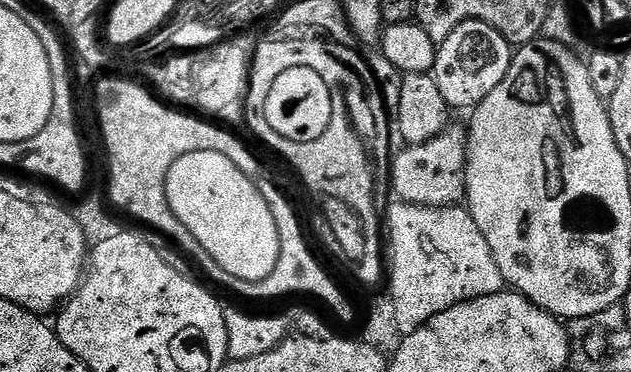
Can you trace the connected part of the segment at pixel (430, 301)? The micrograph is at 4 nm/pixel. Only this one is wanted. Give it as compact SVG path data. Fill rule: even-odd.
M427 211L423 217L423 221L399 221L391 229L391 254L386 254L385 261L391 264L391 296L389 301L394 306L397 320L397 329L400 334L406 335L417 331L429 319L436 317L438 313L445 312L449 307L459 305L463 301L471 301L475 297L484 297L489 293L500 292L501 286L504 284L501 271L495 266L495 260L491 257L491 248L489 243L484 239L483 233L480 229L475 228L475 220L471 218L471 214L466 211Z

